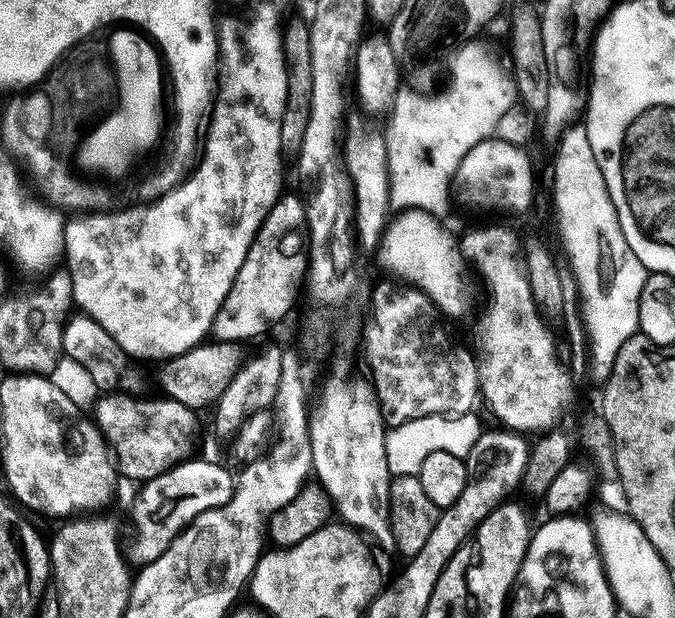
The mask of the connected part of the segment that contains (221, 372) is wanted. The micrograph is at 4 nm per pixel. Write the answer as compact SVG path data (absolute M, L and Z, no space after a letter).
M216 340L197 344L186 354L163 361L159 365L160 388L164 391L161 393L167 399L182 402L182 406L193 410L213 405L223 395L226 386L230 386L234 374L238 374L240 365L246 359L246 352L240 348L243 347L235 340Z

